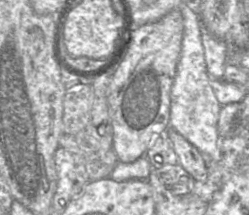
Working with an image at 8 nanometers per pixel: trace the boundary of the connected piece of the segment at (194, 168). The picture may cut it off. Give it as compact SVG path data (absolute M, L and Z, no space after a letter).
M169 127L165 134L178 156L178 164L196 181L205 181L208 167L202 153L173 128Z

